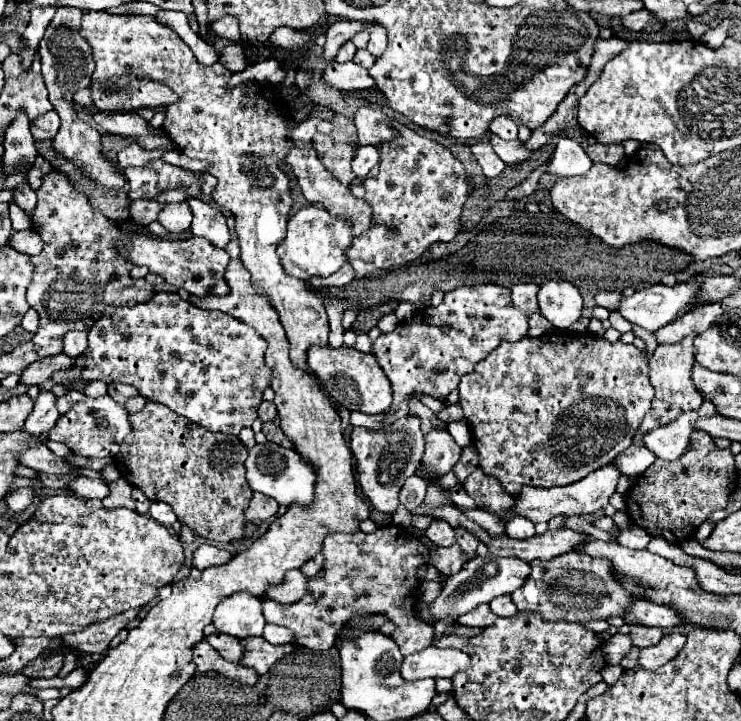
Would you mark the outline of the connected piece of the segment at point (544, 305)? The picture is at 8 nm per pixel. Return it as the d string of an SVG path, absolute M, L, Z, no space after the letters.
M547 280L539 288L539 310L541 314L561 330L567 330L581 316L583 300L579 290L565 280Z

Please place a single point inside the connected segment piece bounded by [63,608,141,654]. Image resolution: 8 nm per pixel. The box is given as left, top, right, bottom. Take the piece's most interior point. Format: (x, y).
(95, 640)

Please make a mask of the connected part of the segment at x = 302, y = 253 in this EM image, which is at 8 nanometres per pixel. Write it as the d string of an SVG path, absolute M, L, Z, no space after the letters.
M309 204L289 218L287 236L283 238L283 242L279 242L277 254L281 256L287 274L307 282L311 276L327 278L333 272L337 272L347 262L345 250L347 246L351 246L351 240L353 240L353 230L349 220L343 220L339 216L333 216L325 208Z

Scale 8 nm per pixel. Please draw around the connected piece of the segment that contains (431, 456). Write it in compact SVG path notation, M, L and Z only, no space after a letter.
M431 430L425 436L425 454L421 464L431 476L445 476L461 458L461 446L447 430Z

